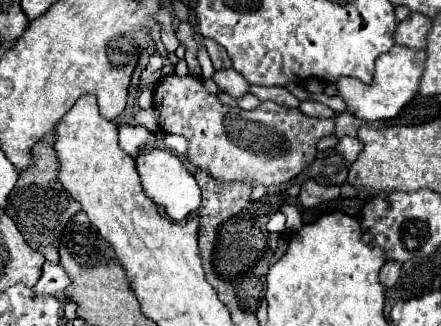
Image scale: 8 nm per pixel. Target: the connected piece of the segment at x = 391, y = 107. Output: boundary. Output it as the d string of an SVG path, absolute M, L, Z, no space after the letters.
M394 46L390 52L382 54L380 60L376 60L376 72L370 84L362 84L354 78L342 78L336 82L336 94L342 96L346 110L360 120L390 120L418 92L418 82L424 70L424 58L424 50Z

